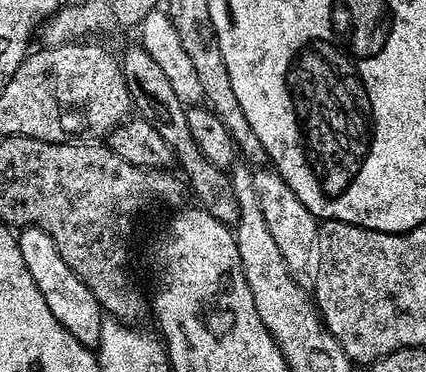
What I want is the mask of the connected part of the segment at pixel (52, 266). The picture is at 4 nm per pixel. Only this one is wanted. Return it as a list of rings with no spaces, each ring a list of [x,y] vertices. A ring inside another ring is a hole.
[[[30,226],[19,231],[18,241],[22,258],[30,268],[30,276],[34,276],[34,284],[38,284],[38,292],[42,292],[46,304],[50,304],[50,312],[54,312],[62,328],[66,328],[66,332],[70,332],[70,336],[82,345],[99,347],[106,314],[91,288],[72,271],[66,260],[62,260],[62,252],[58,252],[54,240],[50,240],[46,232]]]

